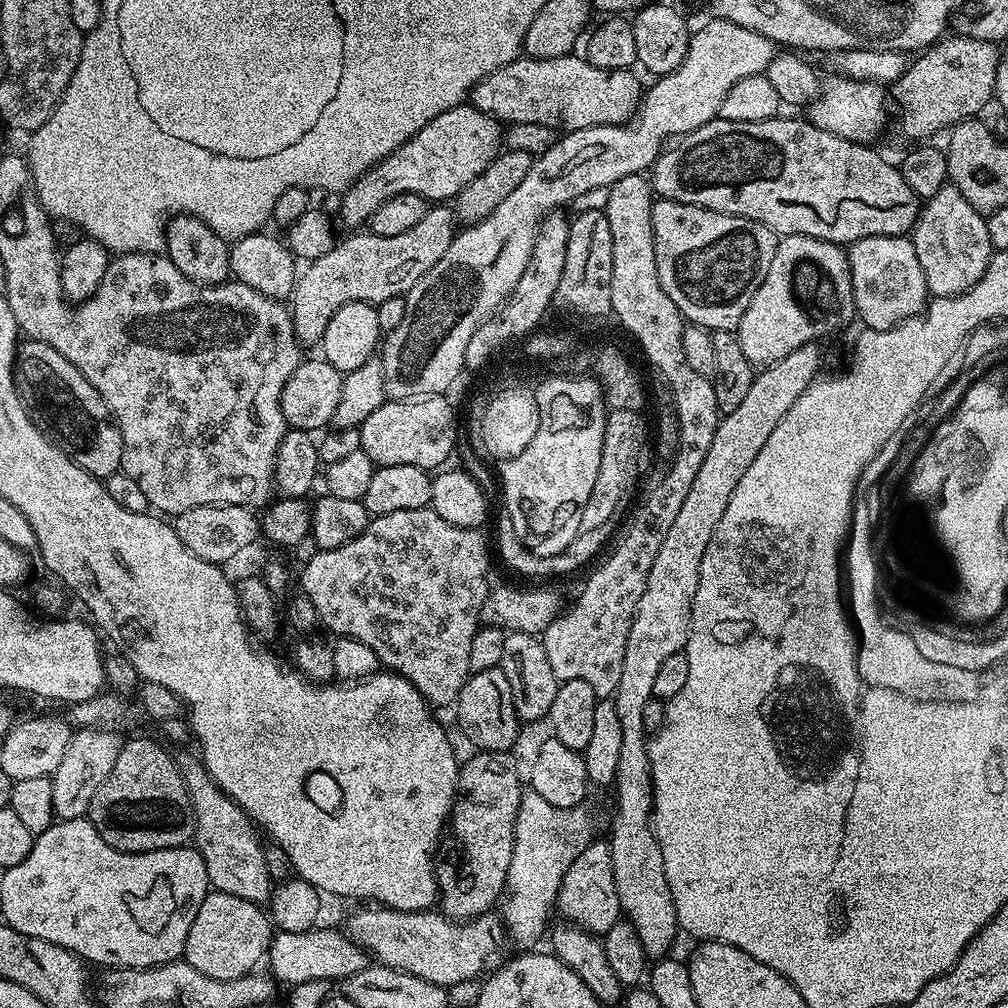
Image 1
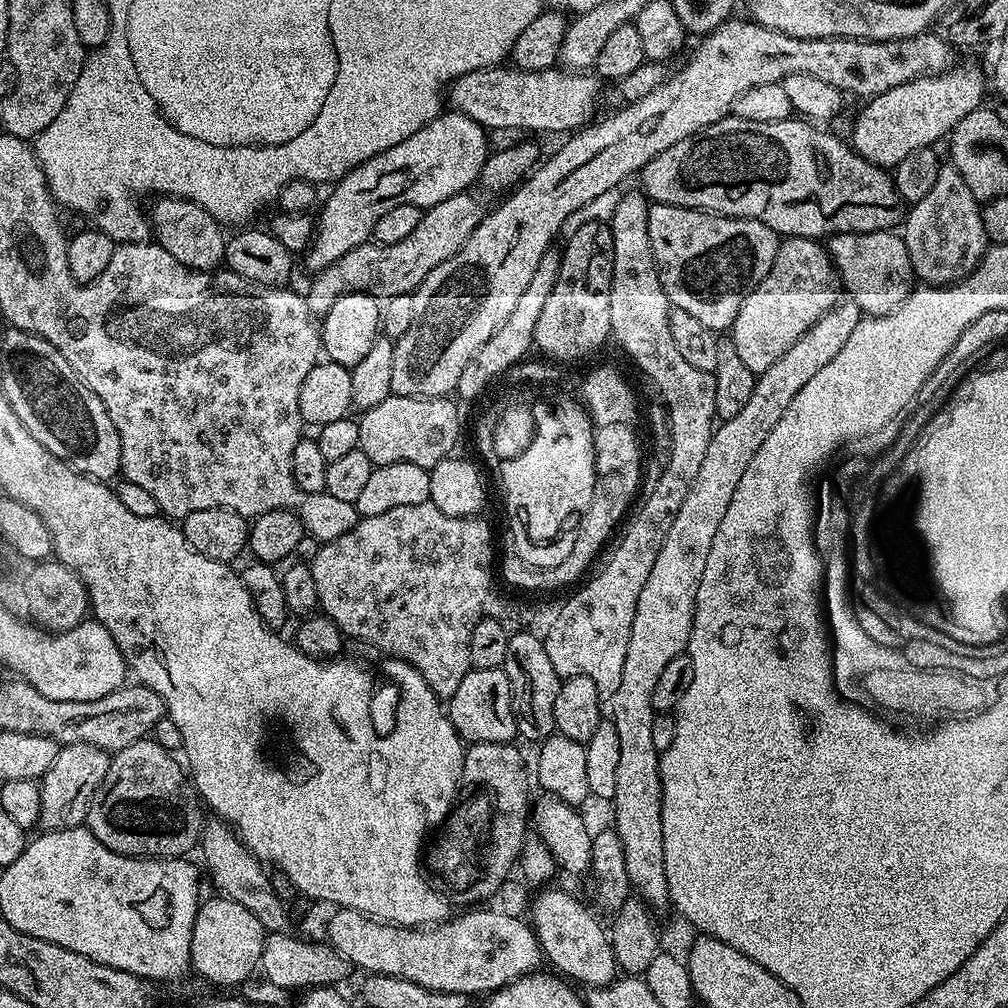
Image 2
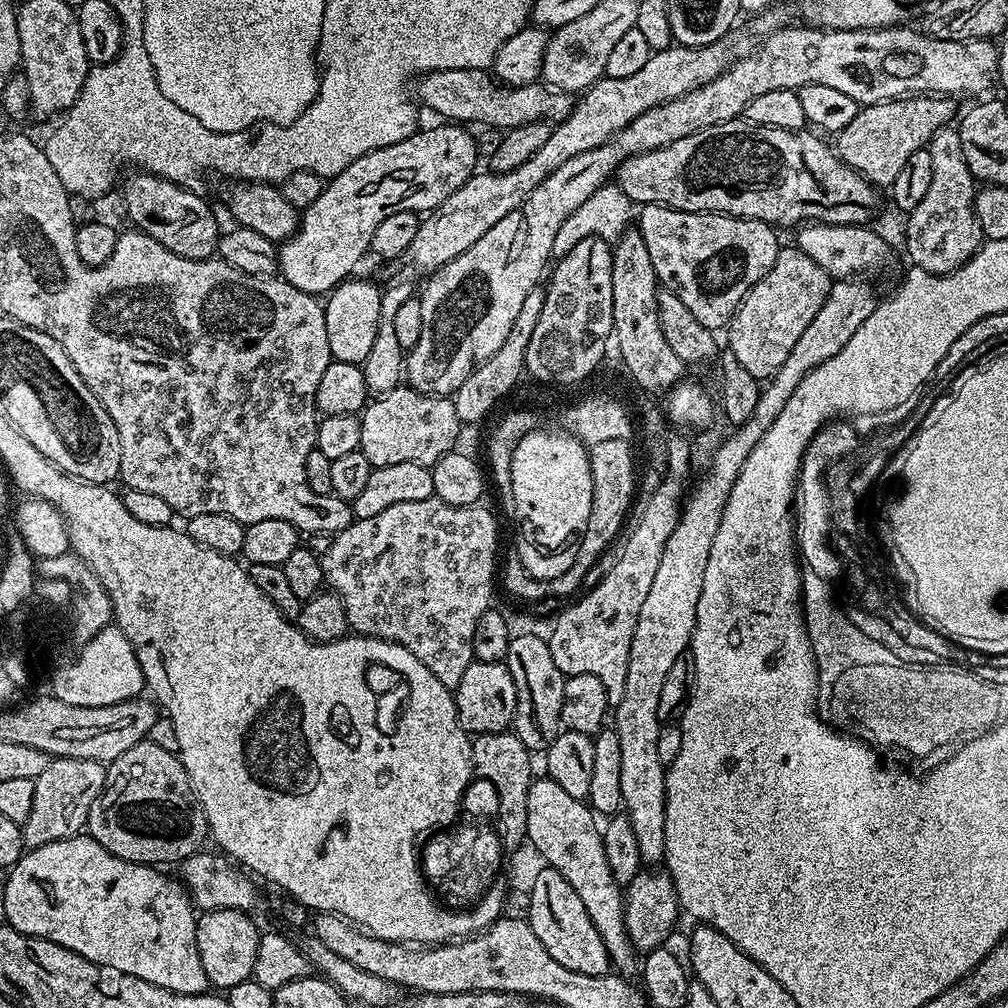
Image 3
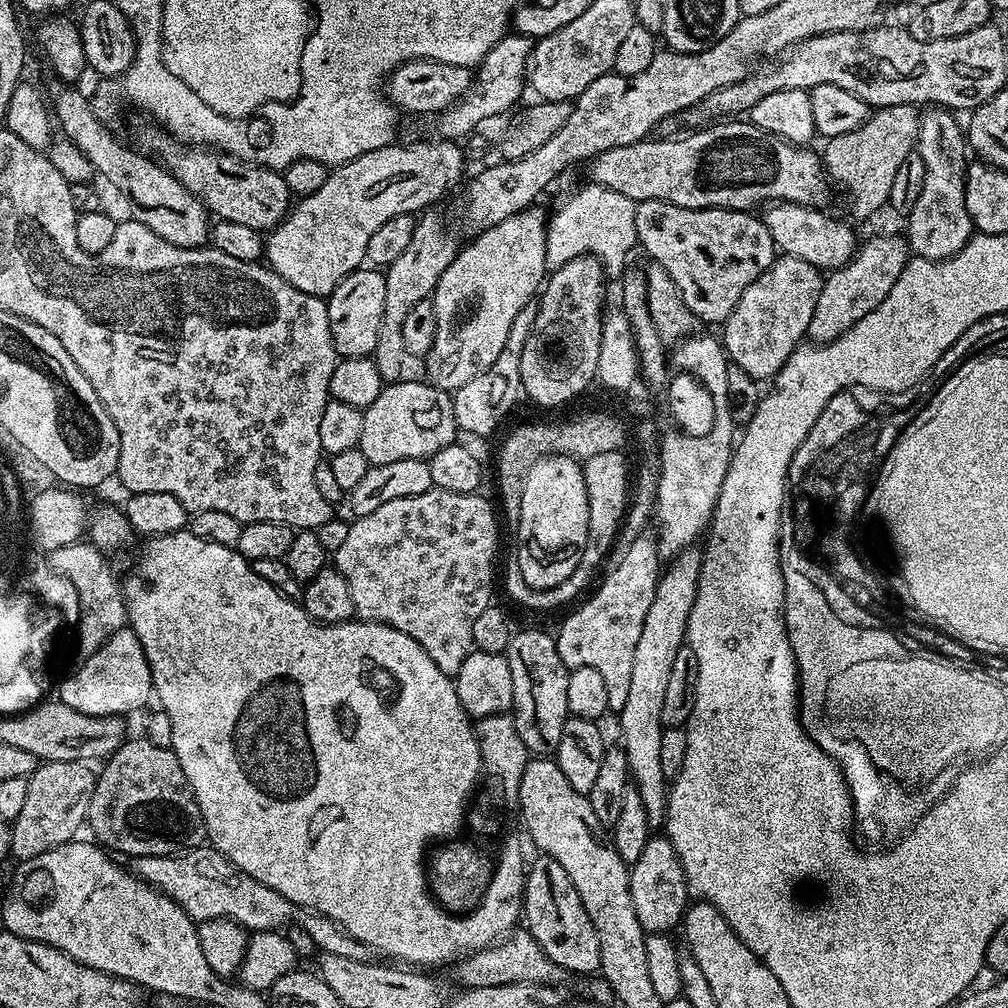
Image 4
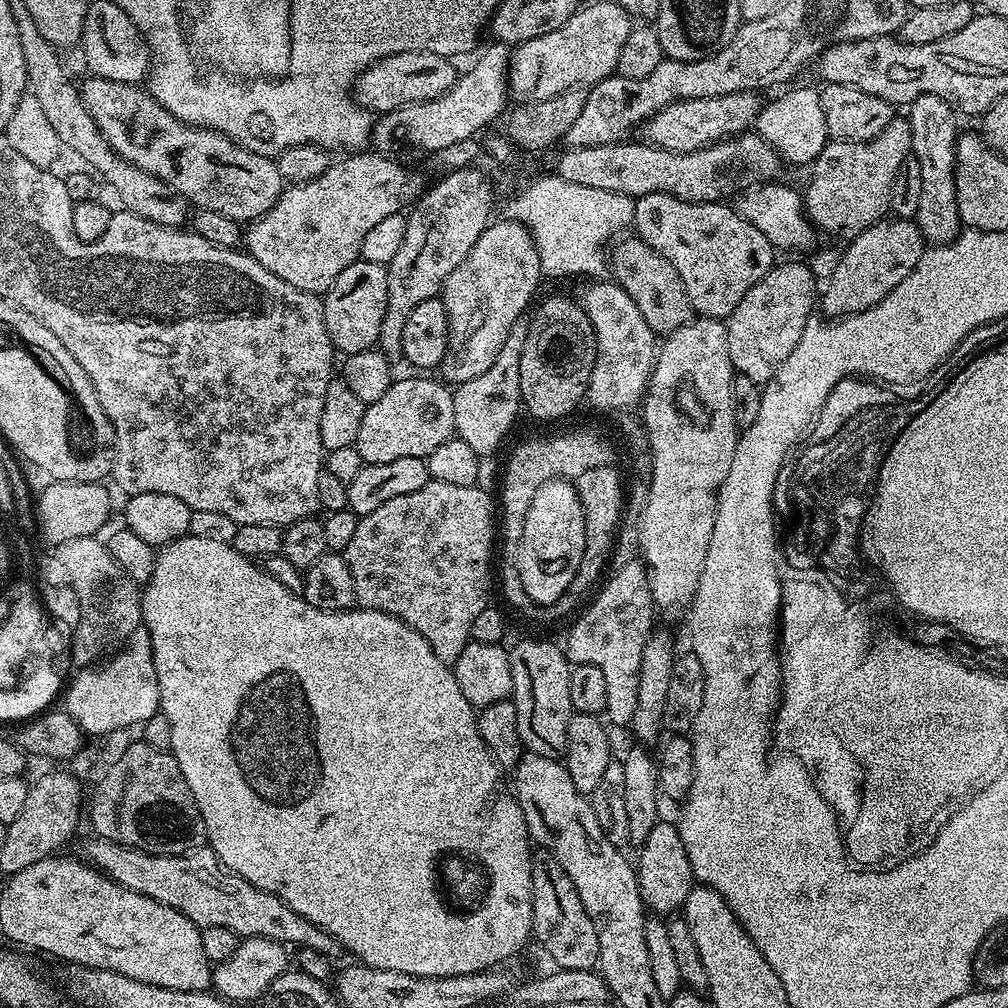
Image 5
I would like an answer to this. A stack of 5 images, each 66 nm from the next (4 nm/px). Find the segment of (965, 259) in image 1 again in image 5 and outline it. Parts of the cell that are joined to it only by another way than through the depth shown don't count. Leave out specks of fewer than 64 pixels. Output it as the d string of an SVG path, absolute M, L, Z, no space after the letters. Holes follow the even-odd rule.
M920 96L907 105L906 112L912 134L911 155L918 158L918 166L922 170L922 199L918 202L914 219L929 245L948 244L962 231L954 182L958 116L952 105L940 96Z

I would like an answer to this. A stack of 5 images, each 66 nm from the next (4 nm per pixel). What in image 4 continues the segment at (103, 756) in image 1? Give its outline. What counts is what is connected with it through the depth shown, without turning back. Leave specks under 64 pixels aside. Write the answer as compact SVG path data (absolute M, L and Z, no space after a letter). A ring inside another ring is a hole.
M50 760L34 769L28 777L22 814L11 821L12 856L18 858L17 861L38 858L38 854L46 854L46 850L54 850L54 846L62 846L67 840L77 839L79 832L76 831L85 827L90 798L96 789L97 773L88 768L91 767L79 760Z

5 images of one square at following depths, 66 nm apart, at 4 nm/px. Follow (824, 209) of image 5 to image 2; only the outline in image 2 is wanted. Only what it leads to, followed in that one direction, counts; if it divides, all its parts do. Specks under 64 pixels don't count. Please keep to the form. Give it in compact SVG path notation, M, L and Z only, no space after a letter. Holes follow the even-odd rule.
M960 64L945 68L943 72L919 76L902 86L894 86L894 90L886 90L882 94L871 97L868 104L860 112L856 125L852 128L850 143L855 152L870 163L876 164L885 170L895 169L906 154L910 154L919 148L931 148L939 145L939 140L951 137L954 126L970 114L970 110L981 107L984 100L984 72L976 64Z

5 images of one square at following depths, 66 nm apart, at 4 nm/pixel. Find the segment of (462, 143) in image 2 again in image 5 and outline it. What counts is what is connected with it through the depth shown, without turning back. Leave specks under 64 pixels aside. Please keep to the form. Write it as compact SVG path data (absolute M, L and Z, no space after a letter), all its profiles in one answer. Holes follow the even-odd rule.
M360 150L348 154L345 160L337 159L322 174L322 178L314 178L314 182L294 184L285 187L284 193L270 211L258 220L253 220L246 228L246 251L254 257L266 270L278 274L290 286L303 292L323 294L329 286L350 266L360 259L362 238L366 238L369 230L382 222L382 218L390 218L390 214L404 212L421 195L422 187L415 174L403 168L391 155L381 154L375 150Z

